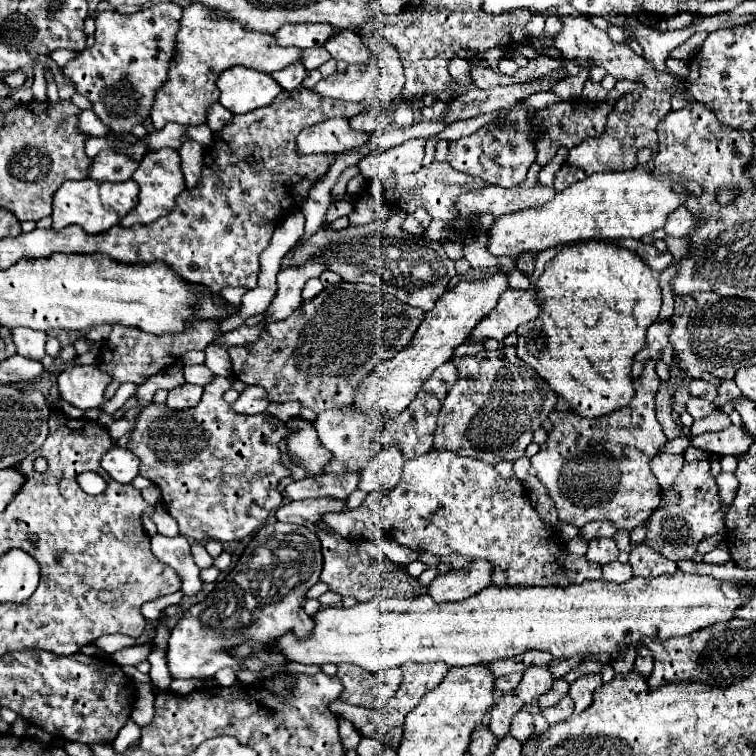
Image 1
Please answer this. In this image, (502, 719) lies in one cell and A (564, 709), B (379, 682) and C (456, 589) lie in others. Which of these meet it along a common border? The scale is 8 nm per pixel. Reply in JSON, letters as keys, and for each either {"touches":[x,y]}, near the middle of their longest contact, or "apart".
{"A":"apart","B":"apart","C":"apart"}

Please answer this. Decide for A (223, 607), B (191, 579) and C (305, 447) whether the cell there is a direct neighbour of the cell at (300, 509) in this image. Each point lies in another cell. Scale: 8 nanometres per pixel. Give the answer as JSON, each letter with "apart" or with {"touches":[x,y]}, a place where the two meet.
{"A":{"touches":[295,523]},"B":"apart","C":"apart"}

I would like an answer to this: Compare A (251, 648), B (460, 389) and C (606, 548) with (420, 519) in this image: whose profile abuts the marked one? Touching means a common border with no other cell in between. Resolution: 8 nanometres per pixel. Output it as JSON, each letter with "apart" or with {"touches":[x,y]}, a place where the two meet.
{"A":{"touches":[545,585]},"B":{"touches":[464,455]},"C":{"touches":[593,561]}}

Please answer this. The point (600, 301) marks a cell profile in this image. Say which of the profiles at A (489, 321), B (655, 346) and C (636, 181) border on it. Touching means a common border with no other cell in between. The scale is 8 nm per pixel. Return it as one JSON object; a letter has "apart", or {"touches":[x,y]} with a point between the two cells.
{"A":{"touches":[538,314]},"B":{"touches":[645,339]},"C":{"touches":[586,240]}}

